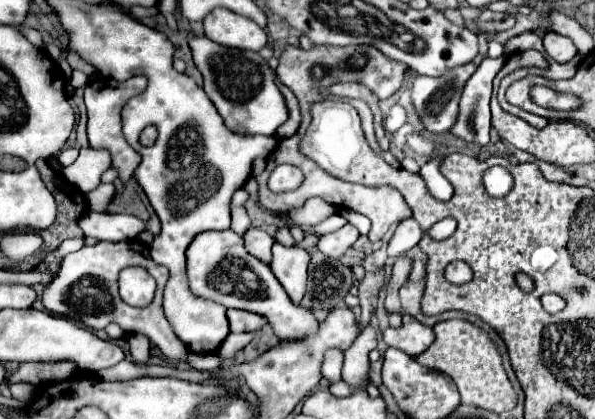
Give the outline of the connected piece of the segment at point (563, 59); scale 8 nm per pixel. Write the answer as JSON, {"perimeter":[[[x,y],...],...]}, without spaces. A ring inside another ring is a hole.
{"perimeter":[[[549,31],[543,37],[543,45],[545,45],[545,51],[549,53],[549,57],[557,63],[567,63],[577,55],[577,47],[573,45],[573,41],[569,37],[563,37],[553,31]]]}

